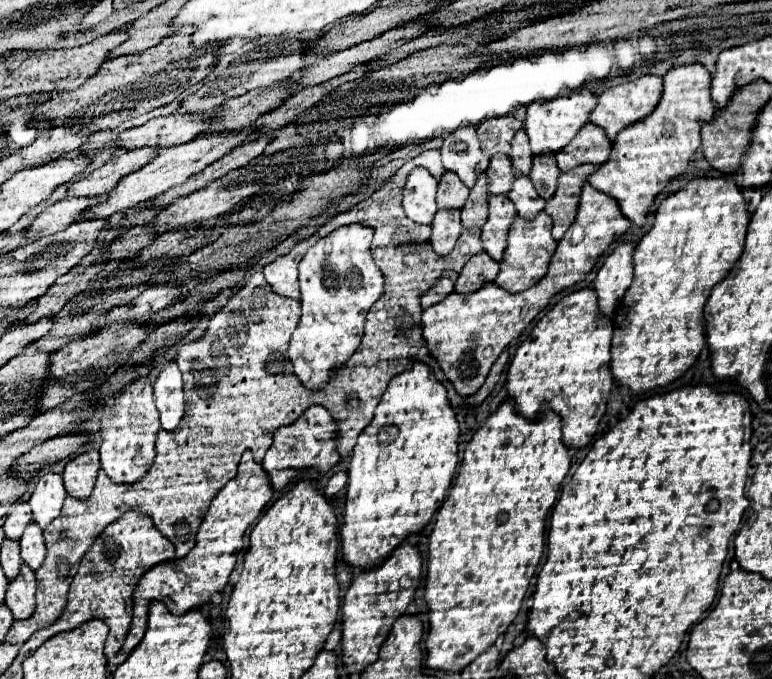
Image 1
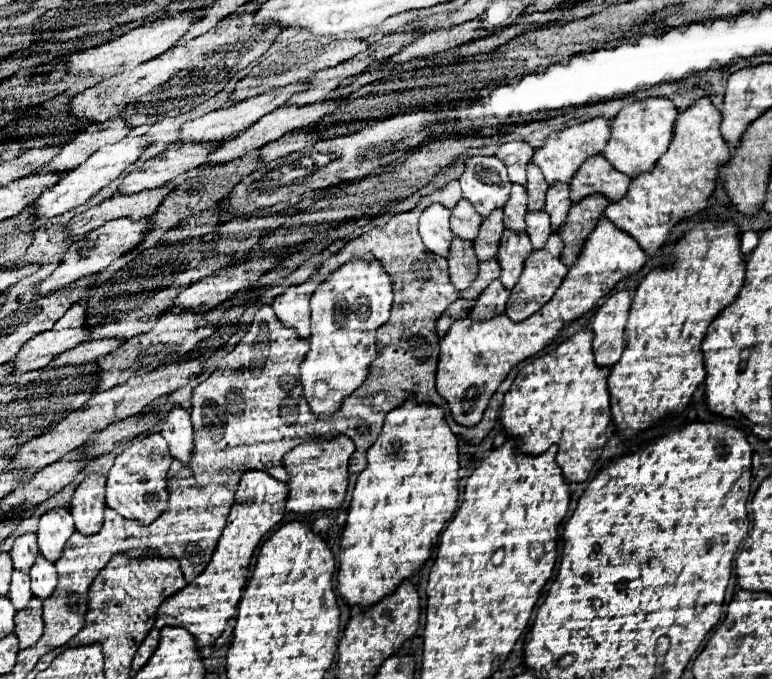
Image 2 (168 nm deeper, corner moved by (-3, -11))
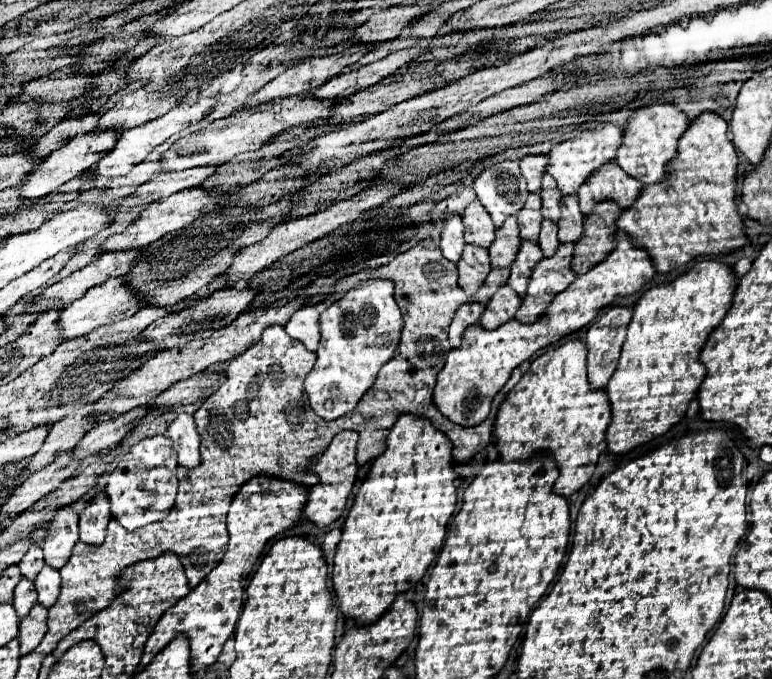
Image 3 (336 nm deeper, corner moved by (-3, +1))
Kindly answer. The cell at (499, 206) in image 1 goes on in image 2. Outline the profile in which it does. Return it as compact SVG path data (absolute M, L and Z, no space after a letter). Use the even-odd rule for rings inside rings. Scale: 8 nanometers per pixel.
M509 229L503 231L499 241L497 261L501 265L499 281L503 283L505 289L511 289L517 283L523 271L523 259L527 257L527 251L531 251L531 241L527 233L509 231Z

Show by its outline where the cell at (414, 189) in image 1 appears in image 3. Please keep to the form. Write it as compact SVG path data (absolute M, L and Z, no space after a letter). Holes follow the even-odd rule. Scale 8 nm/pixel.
M451 215L443 221L443 235L441 235L441 251L443 251L443 257L453 261L453 263L459 263L461 255L463 255L463 247L465 247L465 241L463 241L463 235L465 235L465 227L461 223L461 217L457 215Z

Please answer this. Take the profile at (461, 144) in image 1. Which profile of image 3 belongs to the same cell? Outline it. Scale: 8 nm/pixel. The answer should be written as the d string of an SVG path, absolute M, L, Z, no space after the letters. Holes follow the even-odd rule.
M501 161L485 169L475 179L473 189L495 227L503 227L509 215L517 215L529 195L517 161Z

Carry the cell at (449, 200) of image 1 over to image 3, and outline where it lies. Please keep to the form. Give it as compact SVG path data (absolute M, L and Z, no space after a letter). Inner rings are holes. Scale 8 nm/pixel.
M475 201L465 209L463 215L465 225L465 241L483 249L489 249L495 239L495 225L491 223L491 217L487 215L485 207Z

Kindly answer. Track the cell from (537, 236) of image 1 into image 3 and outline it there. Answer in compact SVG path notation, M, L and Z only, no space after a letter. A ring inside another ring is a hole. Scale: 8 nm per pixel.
M563 243L553 257L545 257L535 265L527 295L523 297L515 317L519 323L535 323L547 315L547 307L555 295L565 291L575 279L575 273L571 271L571 259L573 243Z

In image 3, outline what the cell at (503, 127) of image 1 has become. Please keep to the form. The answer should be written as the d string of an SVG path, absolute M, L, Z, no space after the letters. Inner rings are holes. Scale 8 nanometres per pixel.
M529 155L529 157L523 157L519 161L521 173L523 173L531 193L539 193L541 191L541 177L547 171L547 165L549 165L549 157L547 155Z

